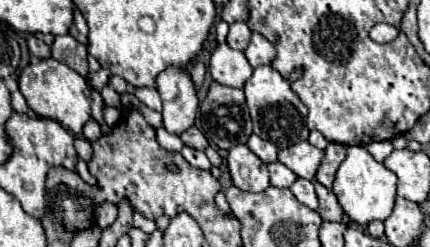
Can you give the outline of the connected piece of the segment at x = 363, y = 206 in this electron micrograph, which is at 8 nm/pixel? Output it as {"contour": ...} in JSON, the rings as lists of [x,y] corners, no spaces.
{"contour":[[[350,147],[336,173],[332,191],[344,213],[360,225],[368,225],[376,219],[384,221],[394,209],[396,189],[384,177],[358,177],[356,173],[350,173]]]}

